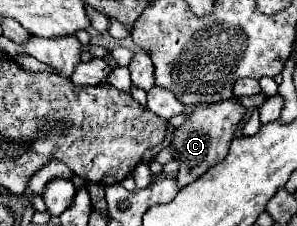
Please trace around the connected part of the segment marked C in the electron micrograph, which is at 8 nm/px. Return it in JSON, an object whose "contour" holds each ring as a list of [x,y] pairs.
{"contour":[[[227,99],[221,103],[211,103],[211,105],[197,105],[185,119],[185,123],[181,123],[175,131],[173,131],[173,139],[169,141],[169,145],[173,147],[173,159],[179,161],[179,171],[177,171],[177,185],[185,187],[191,181],[199,179],[209,167],[221,163],[229,151],[229,143],[235,137],[237,125],[241,123],[241,119],[247,115],[247,109],[235,99]]]}

